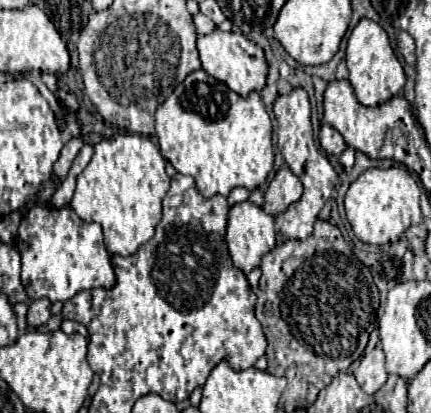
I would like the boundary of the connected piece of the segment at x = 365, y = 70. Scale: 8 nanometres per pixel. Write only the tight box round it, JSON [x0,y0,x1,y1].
[345,18,405,106]

